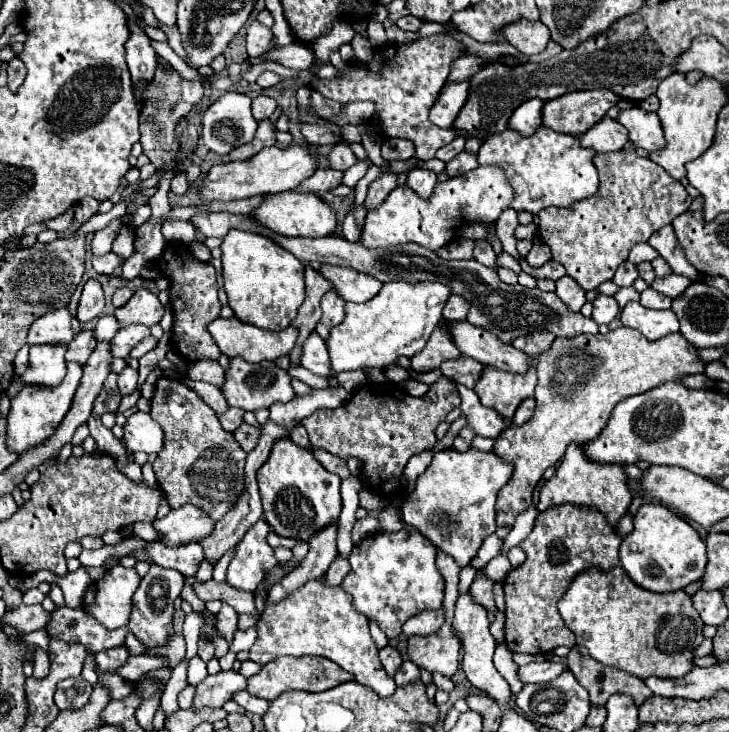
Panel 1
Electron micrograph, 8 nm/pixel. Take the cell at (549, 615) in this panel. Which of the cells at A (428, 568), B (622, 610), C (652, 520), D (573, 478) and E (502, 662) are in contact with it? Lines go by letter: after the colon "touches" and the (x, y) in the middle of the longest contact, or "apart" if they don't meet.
A: apart
B: touches (566, 589)
C: touches (618, 551)
D: touches (582, 504)
E: touches (508, 647)

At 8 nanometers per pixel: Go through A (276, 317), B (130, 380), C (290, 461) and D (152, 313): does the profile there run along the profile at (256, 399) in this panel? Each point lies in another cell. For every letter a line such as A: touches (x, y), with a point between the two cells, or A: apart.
A: apart
B: apart
C: apart
D: apart

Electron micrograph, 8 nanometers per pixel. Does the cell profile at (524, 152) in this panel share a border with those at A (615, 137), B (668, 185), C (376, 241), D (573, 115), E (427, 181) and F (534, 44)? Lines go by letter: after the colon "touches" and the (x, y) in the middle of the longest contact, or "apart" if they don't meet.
A: touches (585, 147)
B: touches (579, 199)
C: touches (504, 175)
D: touches (559, 131)
E: apart
F: apart

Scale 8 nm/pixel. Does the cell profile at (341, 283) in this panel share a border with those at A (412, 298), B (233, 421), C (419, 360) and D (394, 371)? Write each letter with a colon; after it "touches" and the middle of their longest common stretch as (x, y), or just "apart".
A: touches (367, 299)
B: apart
C: apart
D: apart

